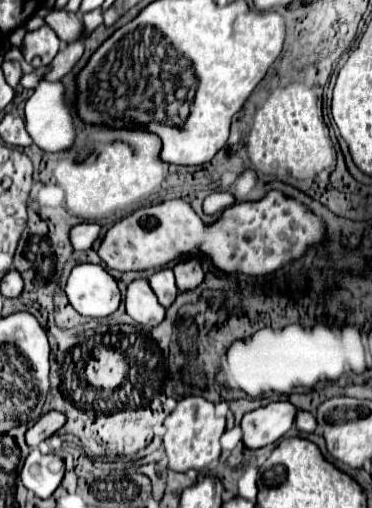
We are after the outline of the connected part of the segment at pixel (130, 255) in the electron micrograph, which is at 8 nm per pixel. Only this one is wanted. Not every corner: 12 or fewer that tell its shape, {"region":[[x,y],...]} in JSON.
{"region":[[272,190],[206,226],[184,200],[104,234],[106,268],[160,270],[200,250],[220,270],[274,272],[324,238]]}

